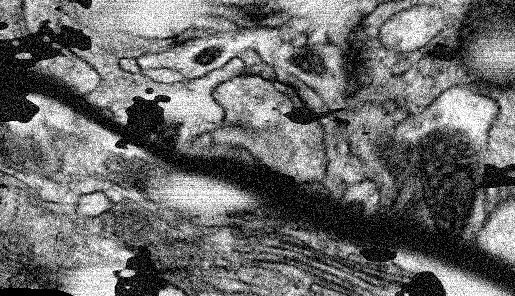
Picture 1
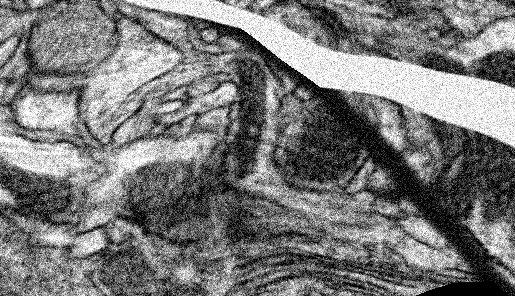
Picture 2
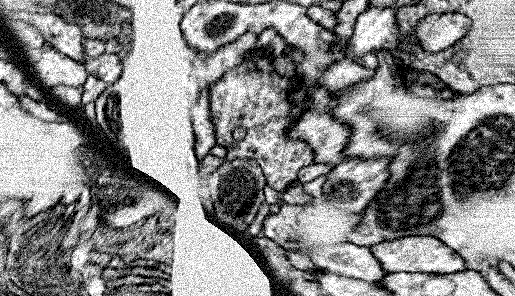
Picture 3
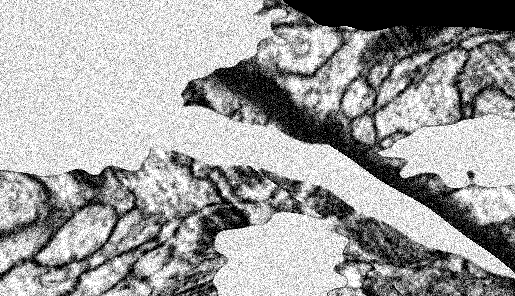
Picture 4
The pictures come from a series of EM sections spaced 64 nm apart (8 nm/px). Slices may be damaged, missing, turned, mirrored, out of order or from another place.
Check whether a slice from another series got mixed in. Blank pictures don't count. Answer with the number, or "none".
none

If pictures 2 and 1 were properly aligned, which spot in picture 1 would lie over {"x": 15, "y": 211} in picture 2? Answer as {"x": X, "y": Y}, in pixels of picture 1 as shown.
{"x": 8, "y": 167}

